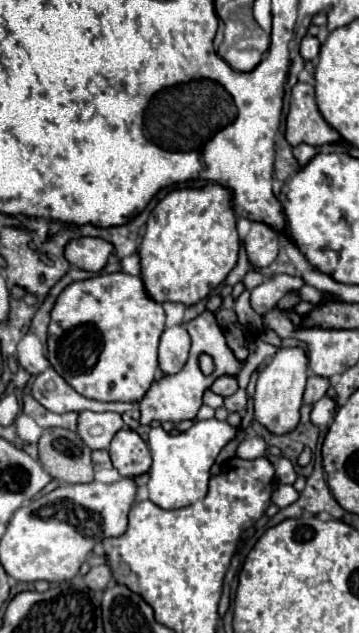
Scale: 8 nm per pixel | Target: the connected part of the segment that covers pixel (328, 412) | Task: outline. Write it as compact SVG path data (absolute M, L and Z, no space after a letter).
M323 396L319 402L313 404L313 412L311 412L311 420L317 426L327 426L329 420L335 416L337 412L337 400Z

